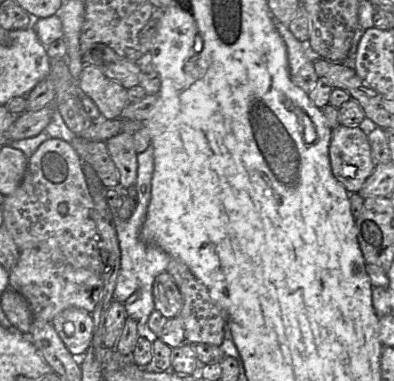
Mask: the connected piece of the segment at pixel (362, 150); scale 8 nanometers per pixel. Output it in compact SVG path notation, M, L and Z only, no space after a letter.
M339 124L333 128L329 159L335 179L348 193L358 193L376 165L371 156L367 126Z

